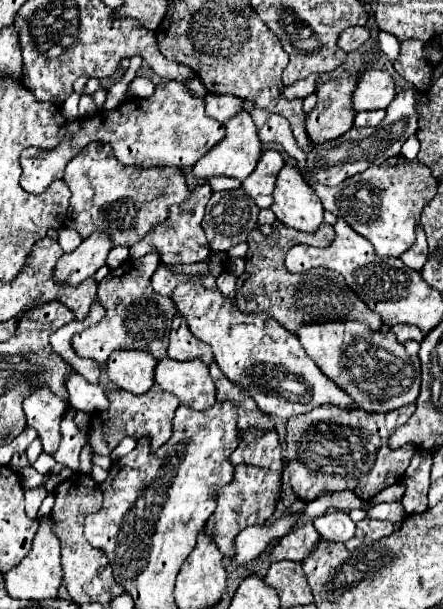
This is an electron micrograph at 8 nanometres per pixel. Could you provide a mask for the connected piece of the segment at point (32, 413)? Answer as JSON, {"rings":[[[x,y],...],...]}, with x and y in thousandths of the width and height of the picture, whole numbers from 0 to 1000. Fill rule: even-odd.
{"rings":[[[84,635],[56,658],[52,675],[61,685],[61,698],[84,704],[88,721],[97,724],[97,741],[120,747],[138,724],[133,695],[156,672],[147,655],[133,655],[111,635]]]}

